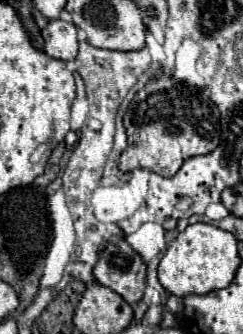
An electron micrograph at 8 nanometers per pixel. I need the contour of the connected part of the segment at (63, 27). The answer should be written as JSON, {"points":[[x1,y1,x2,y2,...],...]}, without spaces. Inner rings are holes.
{"points":[[54,19,48,23,46,29,42,29,44,37,44,51,62,61,70,61,78,55,78,39,76,39,76,25]]}

